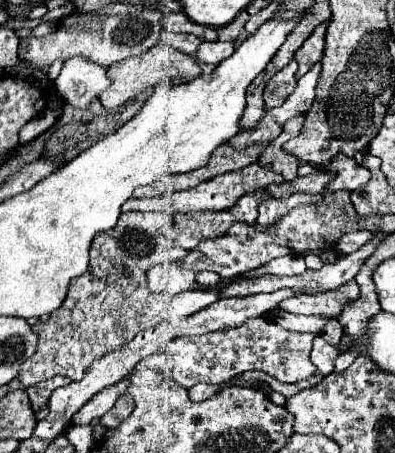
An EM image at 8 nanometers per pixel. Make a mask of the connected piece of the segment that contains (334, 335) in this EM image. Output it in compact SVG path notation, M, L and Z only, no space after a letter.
M329 319L327 323L325 323L325 327L323 327L323 331L321 331L321 337L327 341L327 343L331 343L331 345L339 345L339 341L341 341L341 325L339 325L339 321L337 319Z

